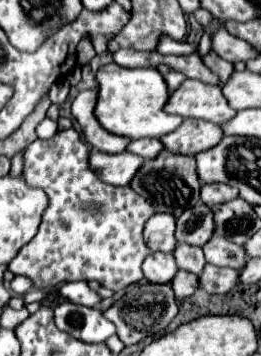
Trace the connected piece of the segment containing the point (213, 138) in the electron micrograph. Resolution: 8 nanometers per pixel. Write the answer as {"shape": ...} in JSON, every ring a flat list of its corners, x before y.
{"shape":[[187,118,179,130,161,138,163,146,175,154,197,156,213,146,217,146,223,138,223,130,211,122]]}

